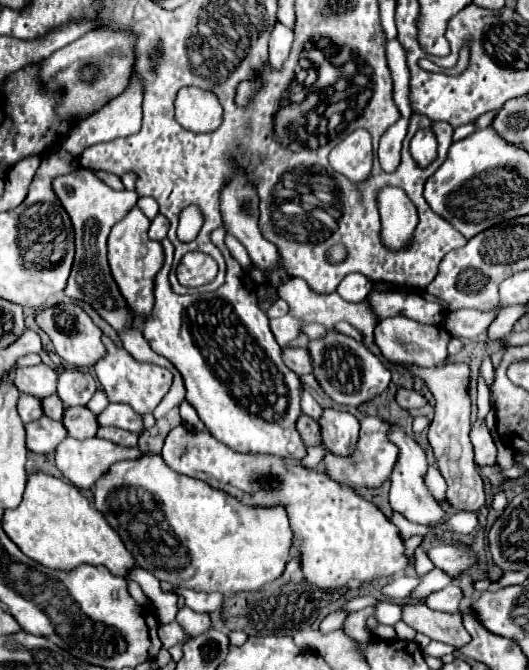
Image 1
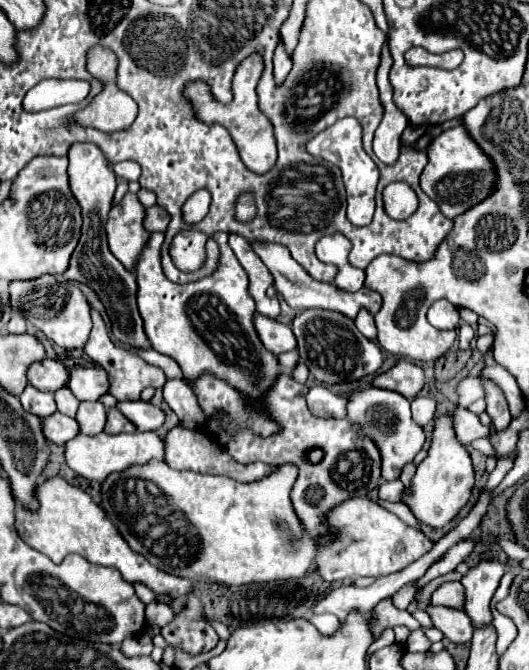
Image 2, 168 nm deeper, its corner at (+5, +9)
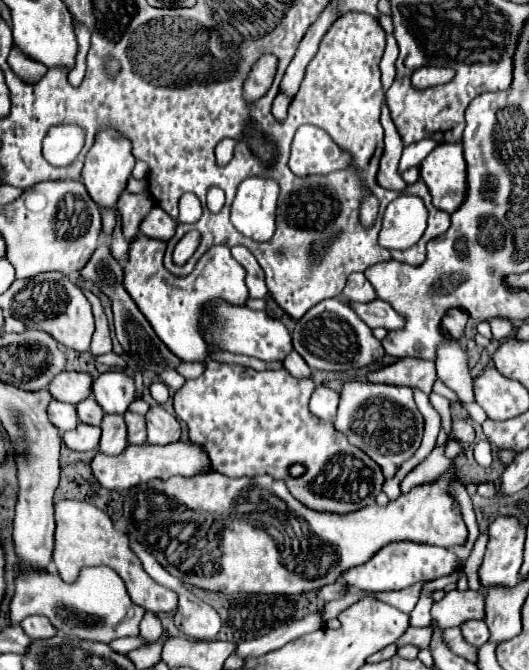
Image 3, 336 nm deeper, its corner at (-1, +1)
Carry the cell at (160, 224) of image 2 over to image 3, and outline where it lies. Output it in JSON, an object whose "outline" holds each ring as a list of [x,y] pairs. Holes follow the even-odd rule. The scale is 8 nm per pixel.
{"outline":[[[153,207],[147,219],[143,219],[141,223],[141,233],[151,239],[169,241],[175,235],[175,227],[177,227],[175,219],[171,219],[161,207]]]}

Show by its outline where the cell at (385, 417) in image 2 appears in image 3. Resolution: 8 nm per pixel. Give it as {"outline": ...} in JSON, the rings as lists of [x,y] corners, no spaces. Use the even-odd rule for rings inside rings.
{"outline":[[[361,381],[345,383],[335,427],[347,435],[351,445],[363,449],[375,463],[379,463],[385,479],[391,479],[403,461],[415,455],[423,439],[423,417],[409,387],[387,387]]]}

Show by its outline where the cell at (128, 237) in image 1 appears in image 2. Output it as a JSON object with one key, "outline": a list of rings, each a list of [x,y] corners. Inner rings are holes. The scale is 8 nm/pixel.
{"outline":[[[127,193],[123,201],[109,211],[109,249],[127,269],[135,267],[137,257],[149,239],[149,233],[143,229],[143,217],[145,207],[133,193]]]}

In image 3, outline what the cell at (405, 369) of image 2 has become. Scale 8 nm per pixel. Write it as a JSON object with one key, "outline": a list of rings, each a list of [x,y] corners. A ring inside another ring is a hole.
{"outline":[[[399,359],[397,363],[383,367],[375,373],[369,373],[367,377],[371,383],[383,383],[383,385],[399,385],[399,387],[411,387],[421,389],[423,393],[431,393],[431,387],[437,379],[435,363],[433,361],[421,361],[421,359]]]}

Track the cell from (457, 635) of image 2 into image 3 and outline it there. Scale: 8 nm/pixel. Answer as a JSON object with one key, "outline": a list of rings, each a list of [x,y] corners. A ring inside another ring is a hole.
{"outline":[[[467,621],[467,623],[461,623],[459,629],[463,639],[477,649],[489,641],[489,631],[483,621]]]}

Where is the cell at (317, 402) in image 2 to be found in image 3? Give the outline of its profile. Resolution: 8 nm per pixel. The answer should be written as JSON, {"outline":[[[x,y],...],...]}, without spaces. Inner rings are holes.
{"outline":[[[319,385],[309,401],[309,409],[313,415],[317,415],[323,421],[333,421],[335,413],[337,413],[337,405],[339,405],[339,393],[335,393],[333,389]]]}

